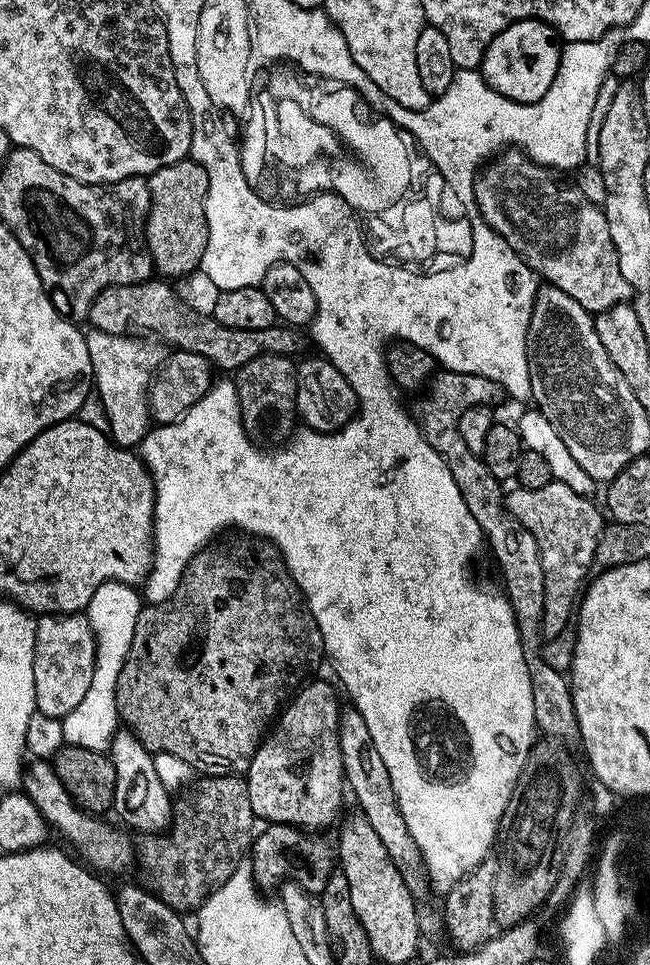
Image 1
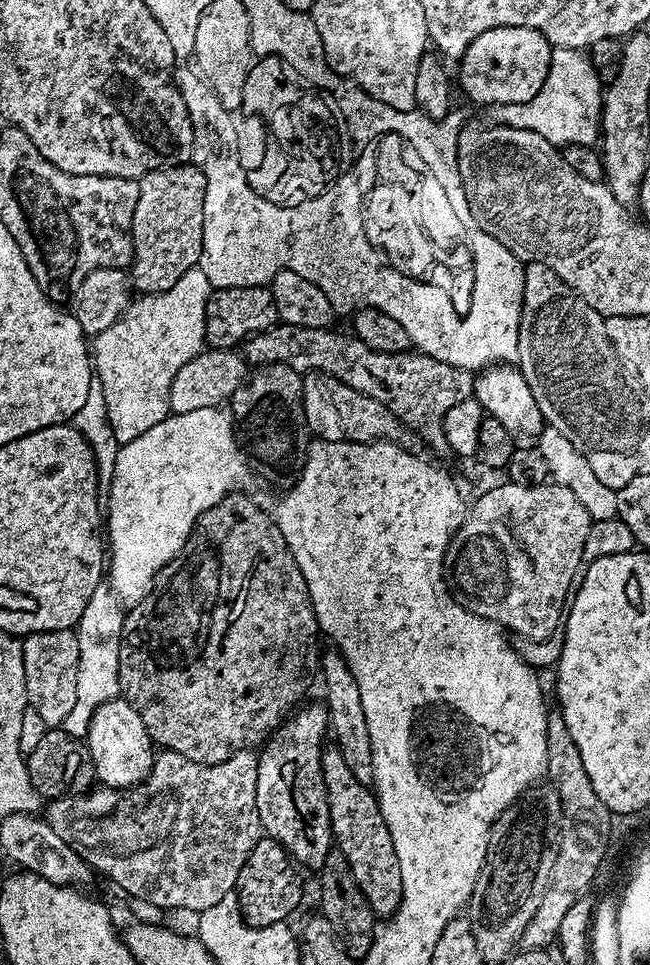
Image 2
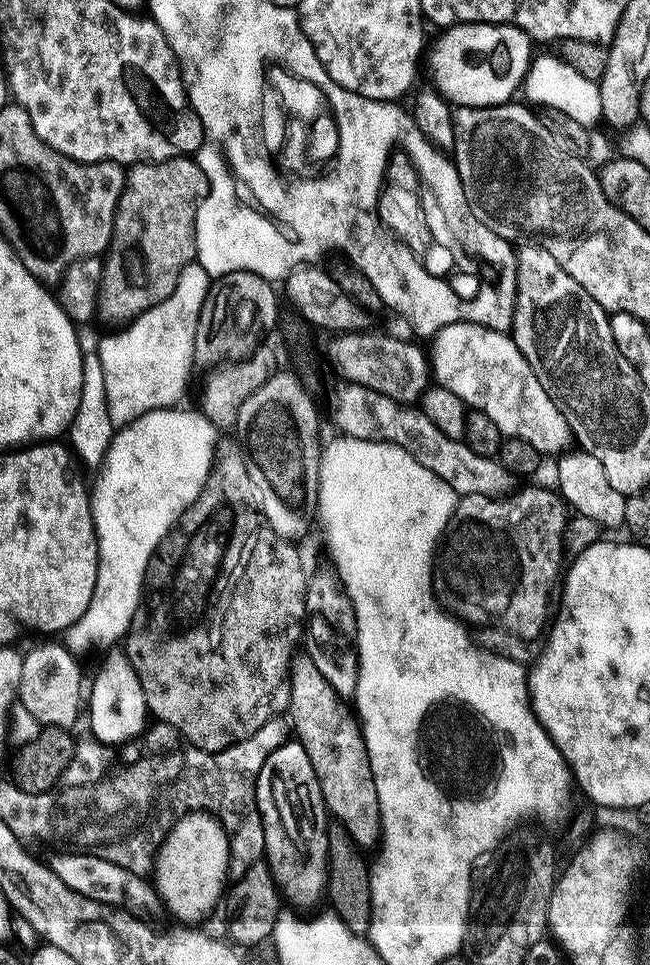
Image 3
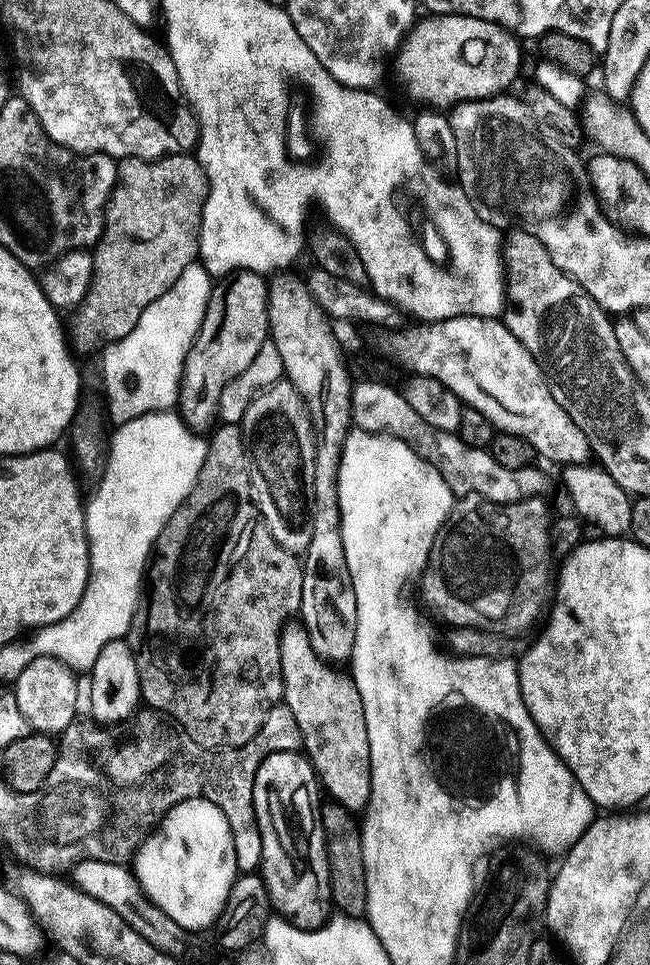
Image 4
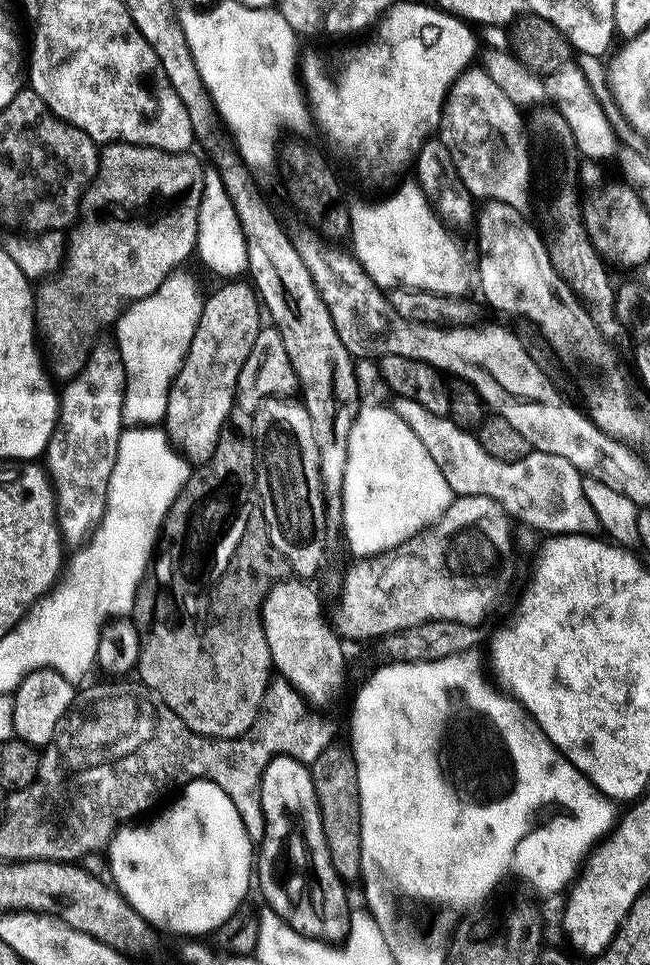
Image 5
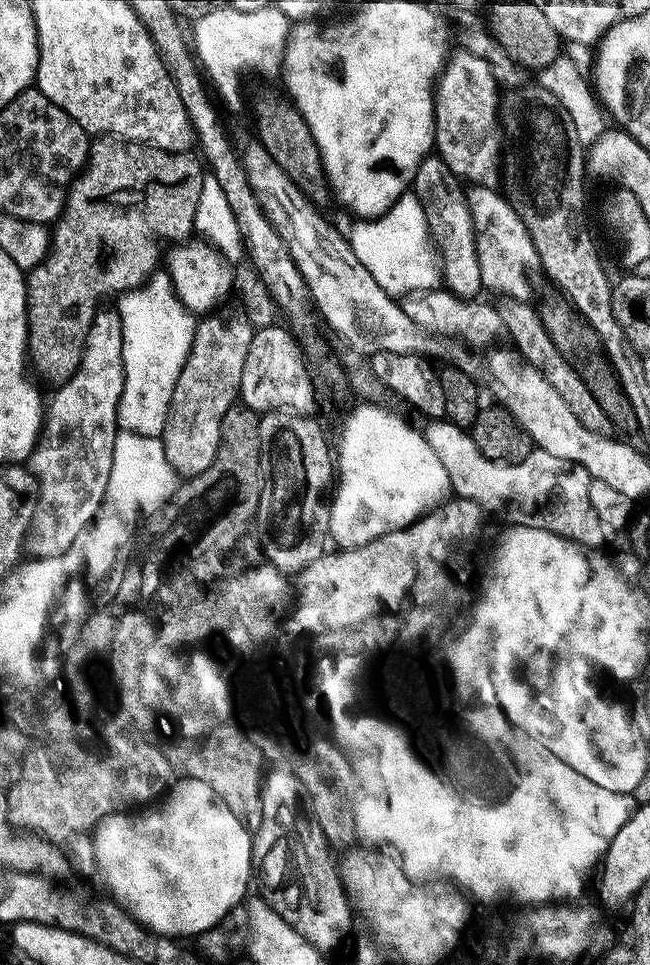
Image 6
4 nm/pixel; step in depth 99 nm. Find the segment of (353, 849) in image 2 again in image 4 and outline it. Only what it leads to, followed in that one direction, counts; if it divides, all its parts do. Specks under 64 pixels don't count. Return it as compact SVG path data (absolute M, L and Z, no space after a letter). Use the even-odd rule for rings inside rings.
M285 623L280 630L280 661L284 679L283 703L287 704L301 728L306 755L316 769L317 777L329 797L336 799L354 814L367 809L372 794L372 767L370 766L370 738L366 730L366 714L356 681L347 671L339 672L314 650L310 633L303 623Z

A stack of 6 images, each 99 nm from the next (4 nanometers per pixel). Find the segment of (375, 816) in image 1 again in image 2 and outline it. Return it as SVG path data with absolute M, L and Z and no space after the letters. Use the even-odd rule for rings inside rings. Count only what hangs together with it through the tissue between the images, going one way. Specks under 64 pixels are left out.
M331 650L319 657L318 672L324 675L324 696L328 710L328 722L331 735L336 735L335 747L346 758L346 766L354 770L354 778L358 782L371 785L374 780L374 766L372 765L372 747L370 746L370 730L366 710L362 710L362 694L352 673L352 665L340 650ZM328 699L328 700L327 700Z

